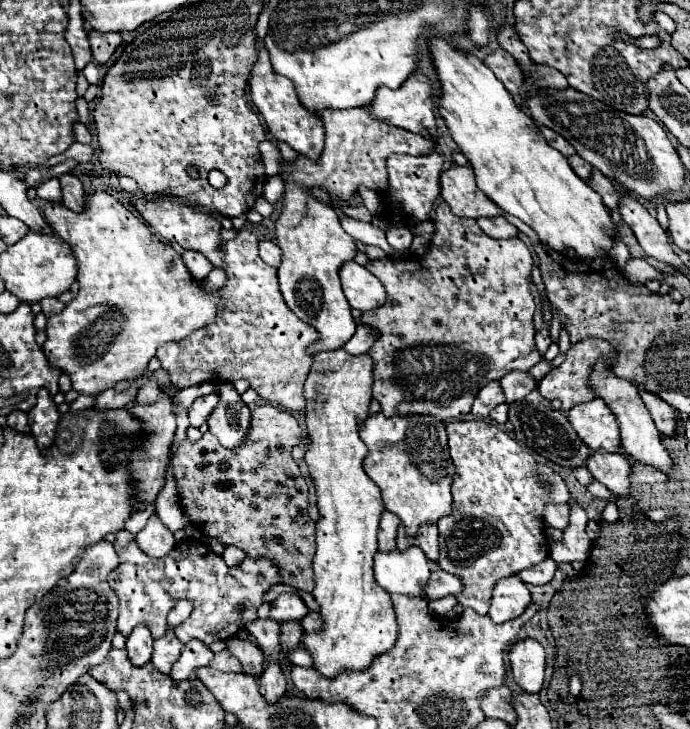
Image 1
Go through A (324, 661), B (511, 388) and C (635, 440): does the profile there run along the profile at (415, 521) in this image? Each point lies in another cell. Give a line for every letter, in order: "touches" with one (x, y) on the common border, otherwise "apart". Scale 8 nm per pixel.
A: touches (364, 458)
B: apart
C: apart

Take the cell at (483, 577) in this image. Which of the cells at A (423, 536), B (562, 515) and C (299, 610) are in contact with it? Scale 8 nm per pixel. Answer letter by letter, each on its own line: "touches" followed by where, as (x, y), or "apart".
A: touches (437, 543)
B: touches (551, 502)
C: apart

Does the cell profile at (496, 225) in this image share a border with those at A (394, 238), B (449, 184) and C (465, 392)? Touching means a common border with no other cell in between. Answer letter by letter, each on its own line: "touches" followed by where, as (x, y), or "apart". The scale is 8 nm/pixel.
A: apart
B: touches (489, 217)
C: touches (491, 235)

